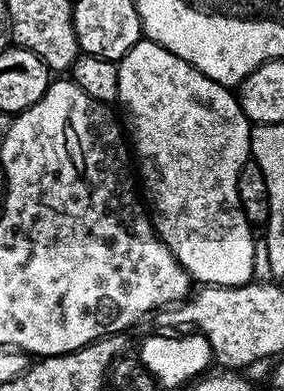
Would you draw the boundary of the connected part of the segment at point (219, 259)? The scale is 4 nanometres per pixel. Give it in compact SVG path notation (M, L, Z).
M148 39L131 47L117 69L117 101L133 124L131 149L135 154L136 168L137 165L141 168L139 181L144 196L145 193L149 196L153 228L161 242L173 252L194 282L202 281L202 286L226 289L250 284L254 280L255 229L243 215L237 180L243 163L251 157L251 122L242 111L240 100L234 94L232 97L226 86L215 83L171 51Z

